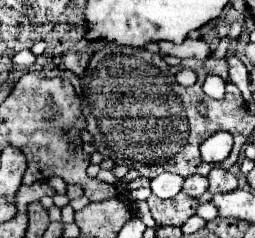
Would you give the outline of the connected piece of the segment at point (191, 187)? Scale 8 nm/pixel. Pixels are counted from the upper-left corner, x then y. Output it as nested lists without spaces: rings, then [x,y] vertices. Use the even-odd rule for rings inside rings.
[[[188,176],[182,184],[182,192],[192,196],[192,198],[200,198],[208,188],[208,180],[204,176]]]

